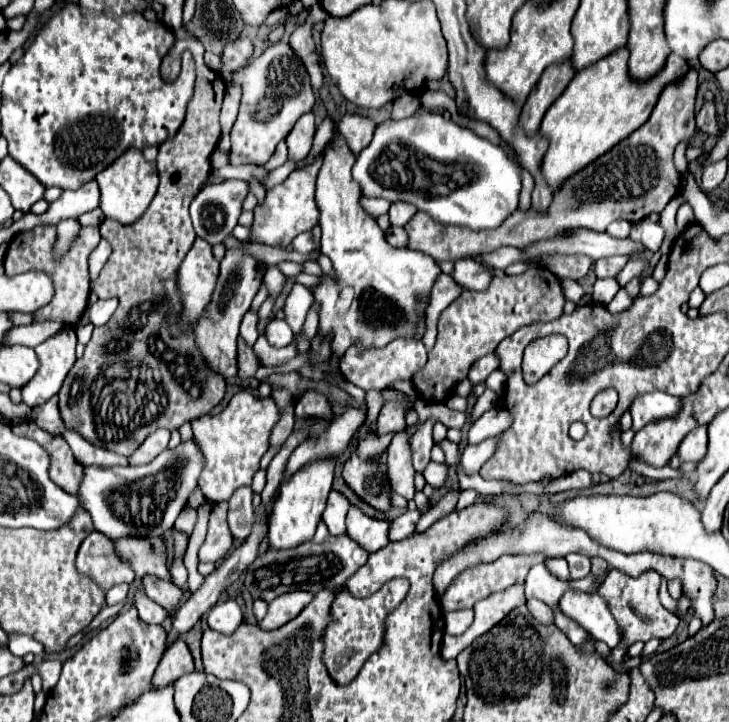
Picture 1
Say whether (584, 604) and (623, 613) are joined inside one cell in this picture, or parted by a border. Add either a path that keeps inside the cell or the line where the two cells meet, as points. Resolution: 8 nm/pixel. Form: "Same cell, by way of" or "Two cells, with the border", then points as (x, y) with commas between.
Two cells, with the border (598, 592), (606, 600), (608, 610), (610, 610), (614, 620), (617, 622), (621, 634), (621, 642), (615, 648), (609, 648)

